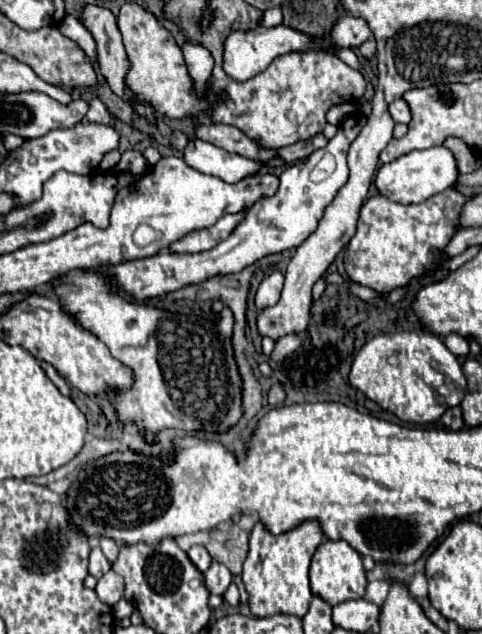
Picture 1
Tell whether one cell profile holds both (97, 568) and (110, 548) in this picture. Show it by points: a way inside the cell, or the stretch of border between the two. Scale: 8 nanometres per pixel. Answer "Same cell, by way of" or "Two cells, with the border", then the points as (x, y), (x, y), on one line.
Two cells, with the border (97, 544), (100, 546), (100, 549), (102, 550), (104, 557), (106, 557), (106, 559), (111, 564)

